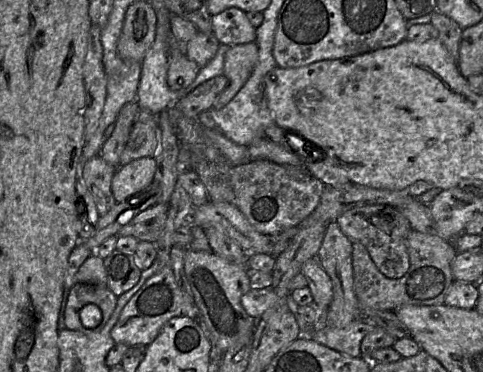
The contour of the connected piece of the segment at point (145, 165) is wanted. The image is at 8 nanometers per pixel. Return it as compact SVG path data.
M140 157L119 166L111 181L111 190L117 202L130 200L135 193L148 192L154 181L156 160L154 157Z

